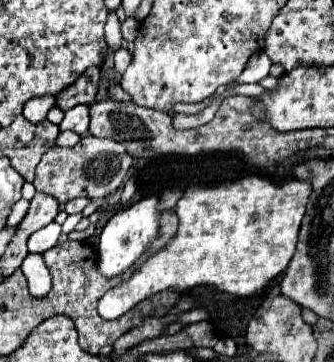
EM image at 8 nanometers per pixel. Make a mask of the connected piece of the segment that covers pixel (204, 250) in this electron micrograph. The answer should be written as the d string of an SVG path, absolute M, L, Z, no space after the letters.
M246 175L234 181L225 181L214 186L194 185L185 189L184 197L176 205L176 215L180 219L178 231L170 243L166 243L158 253L148 257L132 277L112 289L108 289L98 301L100 317L112 321L114 315L126 313L140 301L160 293L160 291L188 291L196 285L214 285L220 291L246 297L264 289L274 277L278 277L290 263L296 243L300 223L306 211L312 185L302 179L290 179L284 183L274 183L260 175Z

